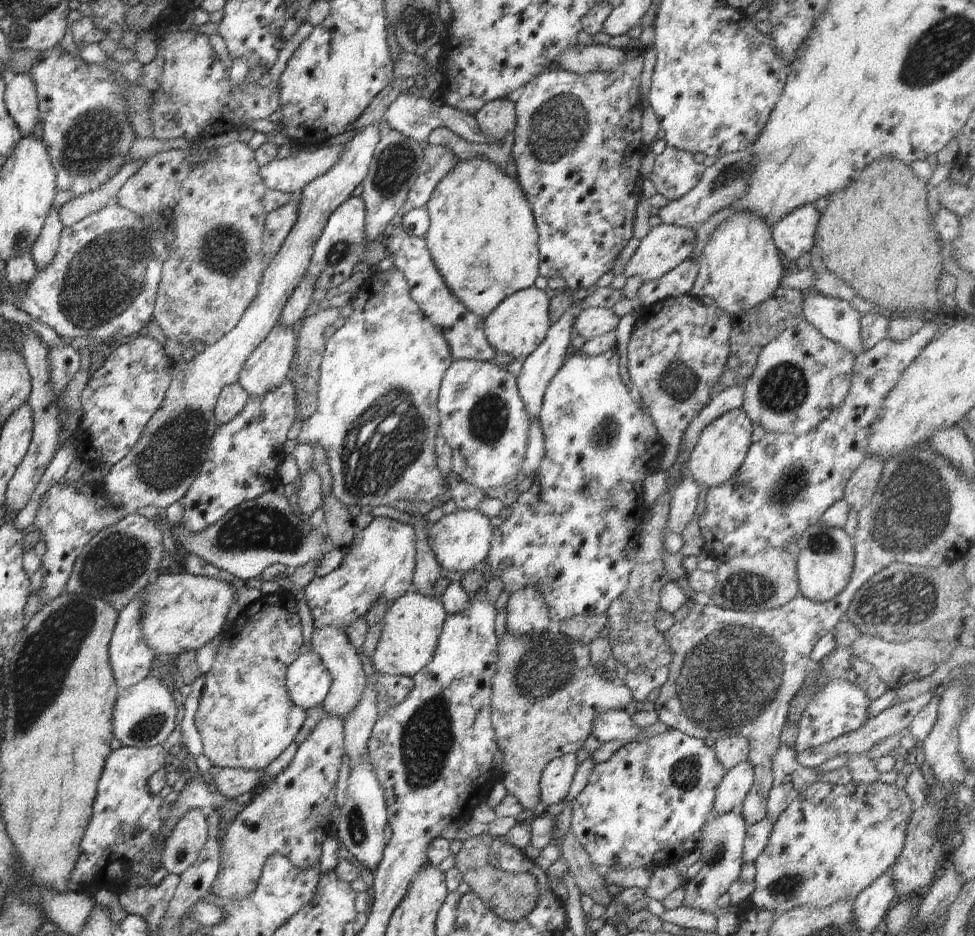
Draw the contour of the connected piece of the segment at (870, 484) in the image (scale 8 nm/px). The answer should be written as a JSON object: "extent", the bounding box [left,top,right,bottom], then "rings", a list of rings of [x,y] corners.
{"extent":[843,456,883,512],"rings":[[[867,456],[848,479],[843,499],[859,512],[872,500],[883,469],[876,456]]]}

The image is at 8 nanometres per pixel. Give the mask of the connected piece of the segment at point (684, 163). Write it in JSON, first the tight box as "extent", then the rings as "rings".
{"extent":[649,146,706,201],"rings":[[[667,146],[662,154],[656,155],[649,180],[658,193],[675,201],[700,182],[706,169],[703,163],[694,161],[692,153]]]}

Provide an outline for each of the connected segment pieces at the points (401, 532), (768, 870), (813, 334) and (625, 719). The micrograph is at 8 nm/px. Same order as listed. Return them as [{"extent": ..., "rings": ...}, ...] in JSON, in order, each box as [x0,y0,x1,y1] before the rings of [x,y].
[{"extent":[305,517,416,631],"rings":[[[374,517],[366,528],[356,532],[341,565],[323,577],[315,576],[305,586],[315,628],[333,626],[344,631],[356,619],[365,617],[376,600],[386,598],[392,603],[404,596],[413,583],[416,551],[416,533],[408,522]]]},{"extent":[749,781,913,914],"rings":[[[816,781],[800,791],[800,794],[788,805],[788,808],[780,814],[773,824],[772,832],[769,836],[768,844],[760,853],[760,856],[753,862],[756,867],[755,889],[749,896],[752,906],[771,913],[780,914],[795,908],[806,907],[809,909],[823,909],[840,901],[853,902],[855,898],[866,890],[877,878],[888,872],[891,866],[896,862],[902,852],[906,837],[906,829],[913,811],[913,804],[904,789],[896,788],[894,784],[876,782],[871,785],[833,785]]]},{"extent":[741,321,855,433],"rings":[[[808,321],[799,322],[762,348],[753,373],[744,384],[741,408],[766,433],[810,432],[844,402],[855,357],[841,344],[822,336]]]},{"extent":[591,709,640,742],"rings":[[[624,709],[603,710],[593,722],[591,733],[601,742],[610,740],[636,740],[640,738],[640,728]]]}]

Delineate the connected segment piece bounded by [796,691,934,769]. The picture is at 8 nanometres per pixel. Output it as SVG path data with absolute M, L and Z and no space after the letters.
M928 691L926 694L921 694L916 698L901 703L895 703L878 714L878 716L868 719L858 730L842 735L825 745L798 752L796 760L798 764L802 766L808 767L809 769L816 769L828 759L833 759L838 755L865 754L874 744L884 740L884 738L888 738L888 736L892 736L892 734L900 734L904 728L908 728L910 723L916 718L916 715L932 700L932 698L934 698L934 691Z

